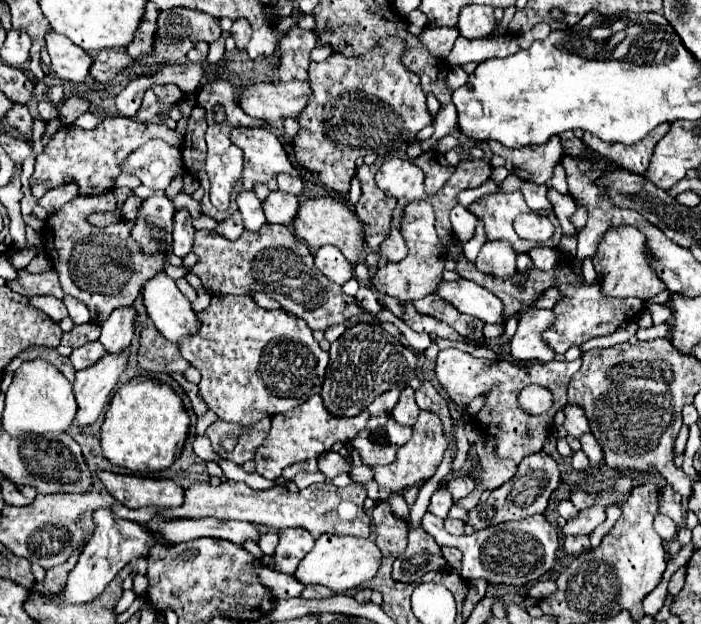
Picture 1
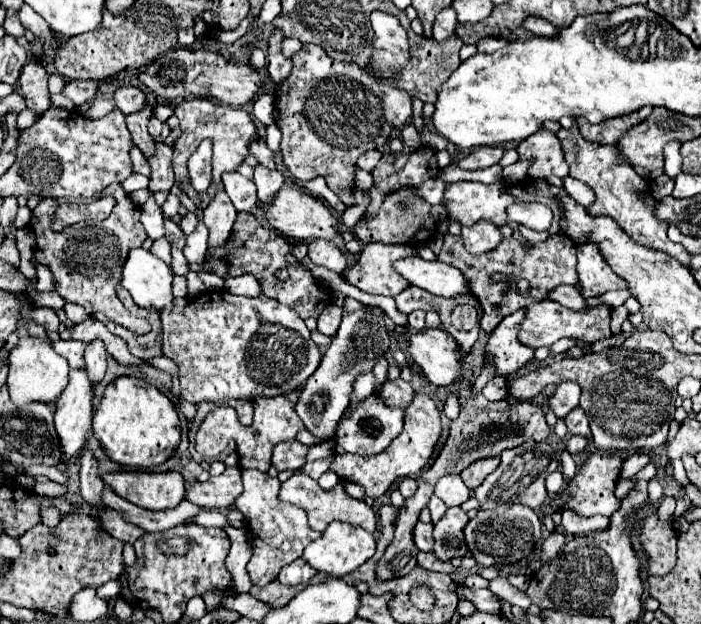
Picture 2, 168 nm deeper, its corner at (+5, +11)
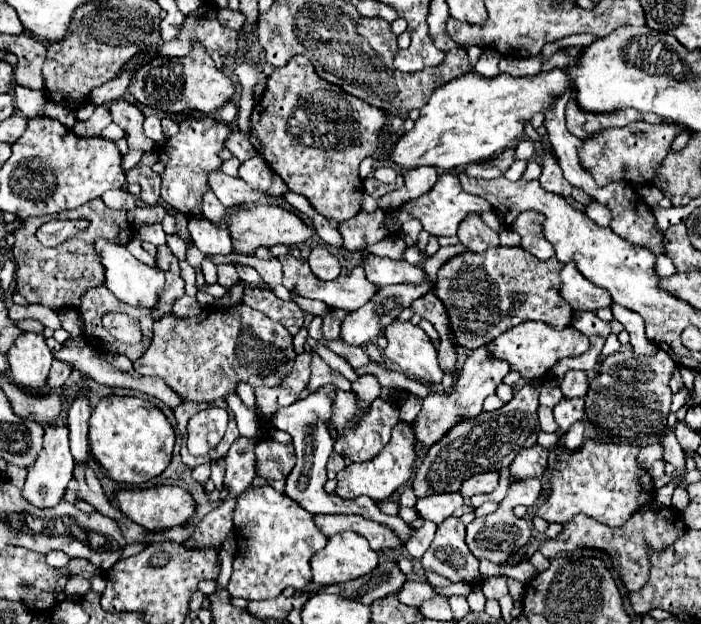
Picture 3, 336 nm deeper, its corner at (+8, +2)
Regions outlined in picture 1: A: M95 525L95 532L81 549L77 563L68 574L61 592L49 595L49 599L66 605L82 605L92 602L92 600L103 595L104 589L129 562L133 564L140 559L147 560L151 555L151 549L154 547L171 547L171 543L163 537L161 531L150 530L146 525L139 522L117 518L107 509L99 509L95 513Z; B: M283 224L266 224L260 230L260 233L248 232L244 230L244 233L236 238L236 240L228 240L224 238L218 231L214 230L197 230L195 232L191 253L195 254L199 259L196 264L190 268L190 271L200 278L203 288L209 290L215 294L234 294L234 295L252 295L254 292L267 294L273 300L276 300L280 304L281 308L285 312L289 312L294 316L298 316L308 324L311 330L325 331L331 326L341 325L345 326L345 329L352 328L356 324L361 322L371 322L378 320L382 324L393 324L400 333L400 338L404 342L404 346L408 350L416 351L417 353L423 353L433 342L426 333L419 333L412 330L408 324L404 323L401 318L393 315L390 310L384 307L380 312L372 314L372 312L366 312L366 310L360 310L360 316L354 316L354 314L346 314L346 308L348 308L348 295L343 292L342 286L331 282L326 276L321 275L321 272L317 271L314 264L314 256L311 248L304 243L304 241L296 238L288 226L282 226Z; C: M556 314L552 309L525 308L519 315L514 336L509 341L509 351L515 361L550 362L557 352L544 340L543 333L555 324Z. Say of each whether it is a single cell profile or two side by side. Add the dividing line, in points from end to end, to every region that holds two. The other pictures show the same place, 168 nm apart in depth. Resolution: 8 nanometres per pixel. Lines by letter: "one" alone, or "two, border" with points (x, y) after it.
A: one
B: one
C: one

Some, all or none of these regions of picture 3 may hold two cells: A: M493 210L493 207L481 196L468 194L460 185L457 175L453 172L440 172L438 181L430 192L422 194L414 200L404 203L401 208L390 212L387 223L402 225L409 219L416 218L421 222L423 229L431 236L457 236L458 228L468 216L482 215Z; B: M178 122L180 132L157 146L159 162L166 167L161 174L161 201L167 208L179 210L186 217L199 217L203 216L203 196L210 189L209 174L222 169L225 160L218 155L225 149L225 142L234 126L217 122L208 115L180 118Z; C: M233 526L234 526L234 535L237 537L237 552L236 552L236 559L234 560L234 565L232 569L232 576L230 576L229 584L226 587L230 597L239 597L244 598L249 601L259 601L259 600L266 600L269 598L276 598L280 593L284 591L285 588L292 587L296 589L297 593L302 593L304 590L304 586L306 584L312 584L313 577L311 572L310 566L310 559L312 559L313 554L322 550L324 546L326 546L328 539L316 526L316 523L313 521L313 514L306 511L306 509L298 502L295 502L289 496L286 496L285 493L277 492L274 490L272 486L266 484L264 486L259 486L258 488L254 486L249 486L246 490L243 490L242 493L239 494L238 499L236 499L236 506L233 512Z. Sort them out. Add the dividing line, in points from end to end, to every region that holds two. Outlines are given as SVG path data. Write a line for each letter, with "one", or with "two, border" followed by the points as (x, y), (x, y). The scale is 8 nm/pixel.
A: one
B: one
C: one

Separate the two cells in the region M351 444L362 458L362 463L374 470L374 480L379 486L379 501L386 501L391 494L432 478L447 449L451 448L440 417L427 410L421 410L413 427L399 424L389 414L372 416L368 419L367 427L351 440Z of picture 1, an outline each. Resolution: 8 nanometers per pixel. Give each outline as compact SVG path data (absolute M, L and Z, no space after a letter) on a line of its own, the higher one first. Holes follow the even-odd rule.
M421 410L416 424L413 425L411 440L399 448L394 462L373 467L374 480L379 486L379 501L386 501L391 494L402 492L432 478L449 448L451 447L445 438L440 417L430 411Z
M392 415L370 417L368 425L351 440L362 463L371 468L394 462L399 448L411 440L413 427L396 422Z

